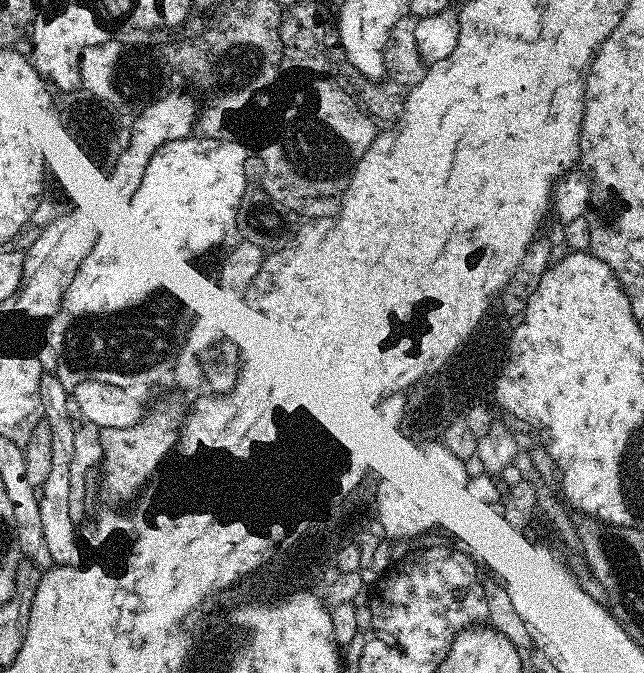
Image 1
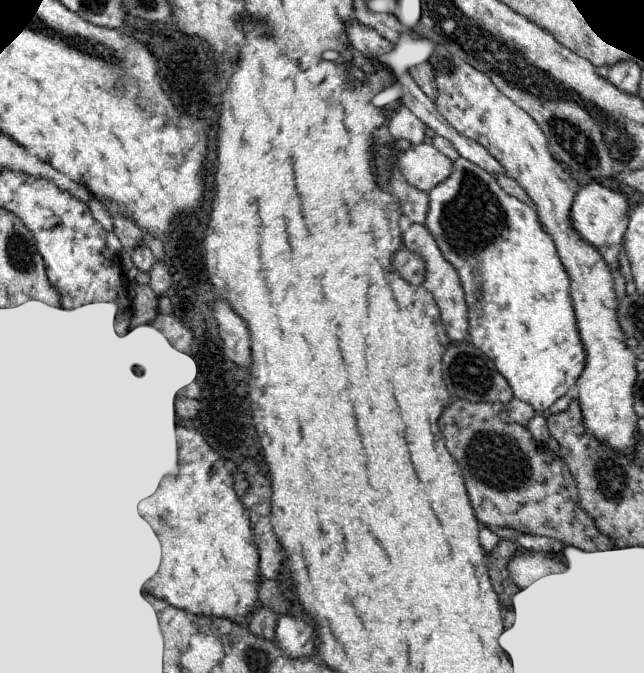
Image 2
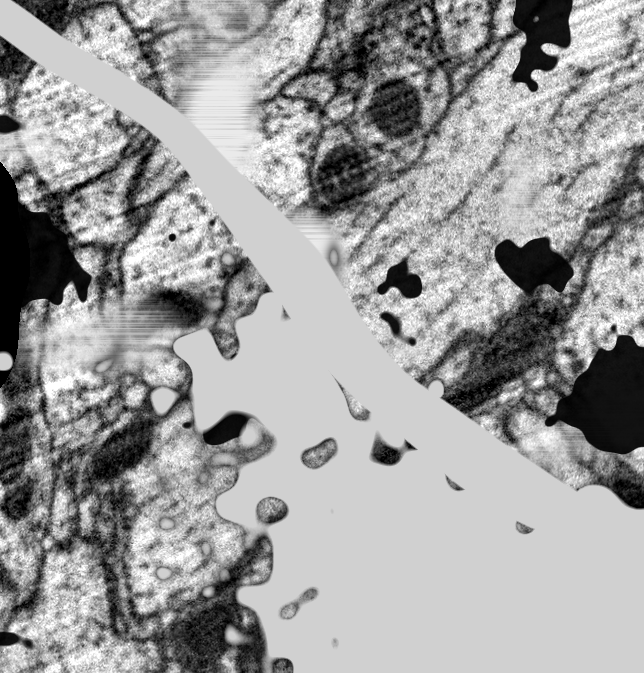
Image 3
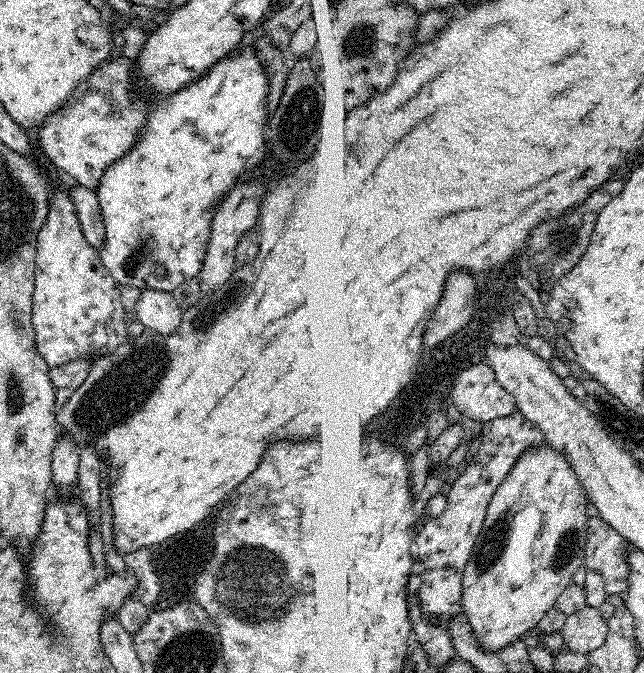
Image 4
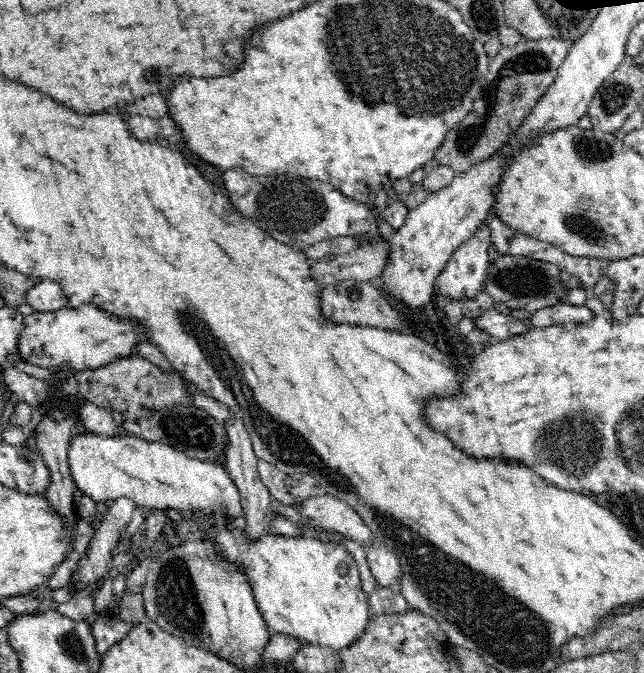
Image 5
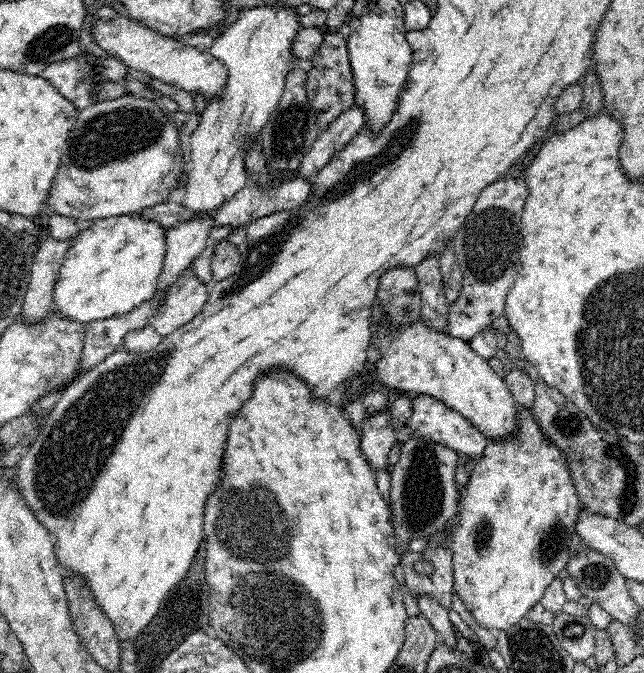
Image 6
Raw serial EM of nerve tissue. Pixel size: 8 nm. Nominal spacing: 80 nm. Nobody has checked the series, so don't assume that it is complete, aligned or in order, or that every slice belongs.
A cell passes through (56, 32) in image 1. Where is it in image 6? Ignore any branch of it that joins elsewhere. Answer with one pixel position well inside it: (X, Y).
(25, 36)

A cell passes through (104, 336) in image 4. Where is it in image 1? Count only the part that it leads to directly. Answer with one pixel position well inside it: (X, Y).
(5, 367)

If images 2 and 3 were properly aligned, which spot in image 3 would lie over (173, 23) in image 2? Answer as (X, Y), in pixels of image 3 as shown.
(184, 665)

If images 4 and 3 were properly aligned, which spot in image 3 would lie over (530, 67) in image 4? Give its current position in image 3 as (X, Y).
(512, 119)

